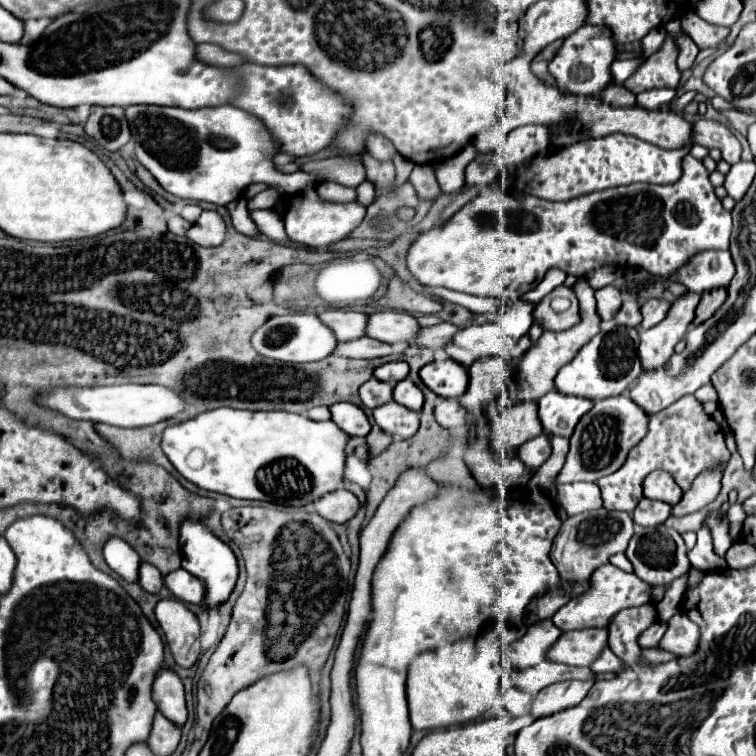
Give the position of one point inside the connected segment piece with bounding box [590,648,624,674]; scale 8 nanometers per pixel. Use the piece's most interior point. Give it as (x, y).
(607, 662)

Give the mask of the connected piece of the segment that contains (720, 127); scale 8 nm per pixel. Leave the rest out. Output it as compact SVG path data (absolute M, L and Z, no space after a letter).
M700 120L694 124L694 142L706 148L718 148L728 164L736 164L742 154L742 146L736 136L724 124L714 120Z

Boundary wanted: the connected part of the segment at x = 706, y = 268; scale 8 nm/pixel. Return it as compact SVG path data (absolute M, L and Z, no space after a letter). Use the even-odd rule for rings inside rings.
M702 252L696 256L692 264L680 276L672 276L668 280L682 282L692 292L708 292L712 288L726 288L734 276L734 264L730 252Z

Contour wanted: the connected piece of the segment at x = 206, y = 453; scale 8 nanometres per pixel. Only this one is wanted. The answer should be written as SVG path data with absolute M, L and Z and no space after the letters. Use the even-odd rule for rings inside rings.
M218 408L218 410L210 410L204 412L200 416L196 416L194 420L186 420L174 426L168 426L164 430L162 436L162 450L168 456L168 460L174 464L174 468L190 482L194 482L196 486L204 488L204 490L212 490L212 492L220 492L232 498L246 498L246 500L262 500L262 502L276 502L276 504L284 504L284 506L306 506L308 502L314 502L338 488L342 488L342 478L344 478L344 466L346 466L346 450L348 450L348 440L350 436L340 432L336 428L336 424L332 420L326 422L314 422L310 418L304 418L300 414L294 412L284 412L284 410L274 410L274 412L250 412L250 410L234 410L234 408Z

